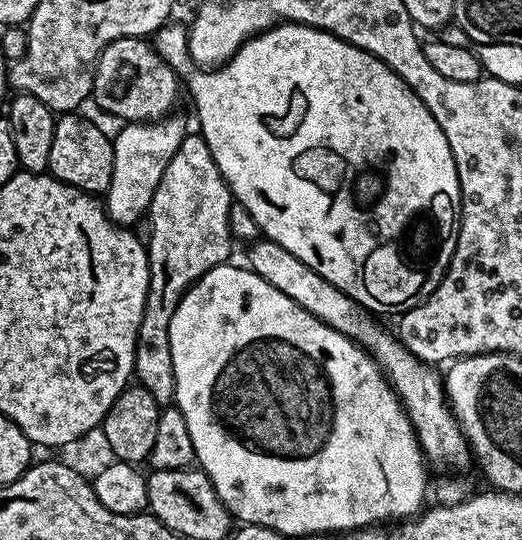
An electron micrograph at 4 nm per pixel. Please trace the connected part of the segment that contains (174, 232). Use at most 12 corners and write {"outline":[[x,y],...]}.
{"outline":[[200,135],[149,204],[133,377],[174,404],[171,315],[230,260],[233,194]]}

